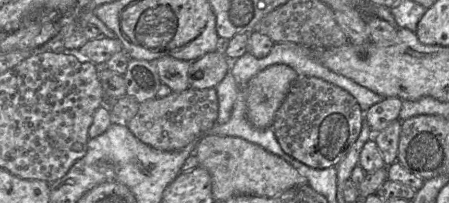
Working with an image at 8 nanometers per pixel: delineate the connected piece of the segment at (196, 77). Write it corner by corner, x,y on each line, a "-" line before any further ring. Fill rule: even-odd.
220,40
220,46
216,51
209,52
190,64
189,88
198,90
216,88
231,71
232,61
225,54
228,41

